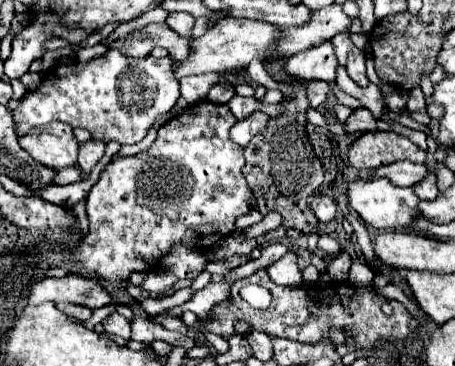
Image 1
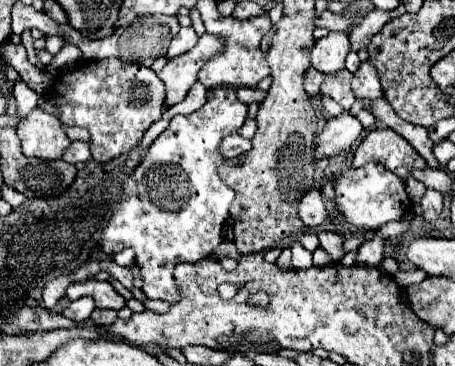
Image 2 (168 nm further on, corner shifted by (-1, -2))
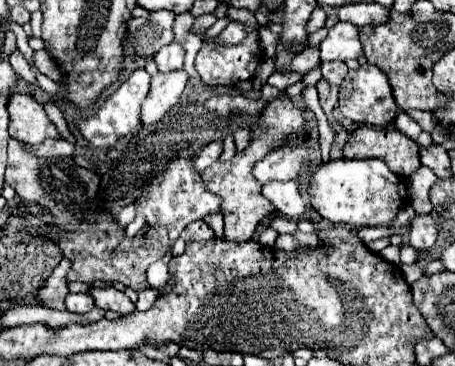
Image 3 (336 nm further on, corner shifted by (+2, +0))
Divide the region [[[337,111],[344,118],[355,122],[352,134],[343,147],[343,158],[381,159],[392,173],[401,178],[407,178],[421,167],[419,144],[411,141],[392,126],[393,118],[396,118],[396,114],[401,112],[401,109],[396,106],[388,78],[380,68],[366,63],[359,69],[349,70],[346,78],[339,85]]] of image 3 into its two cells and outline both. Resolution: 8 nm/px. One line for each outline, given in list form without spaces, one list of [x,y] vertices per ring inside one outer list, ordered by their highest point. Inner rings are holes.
[[[366,63],[359,69],[349,70],[346,78],[339,85],[337,111],[344,118],[355,122],[355,125],[384,127],[393,124],[393,118],[396,118],[396,114],[401,112],[401,109],[396,106],[392,88],[385,73],[382,73],[375,65]]]
[[[364,124],[354,125],[352,134],[344,145],[343,154],[345,159],[369,159],[377,158],[388,165],[390,171],[401,178],[407,178],[421,167],[419,156],[419,144],[405,137],[394,126],[368,126]]]

